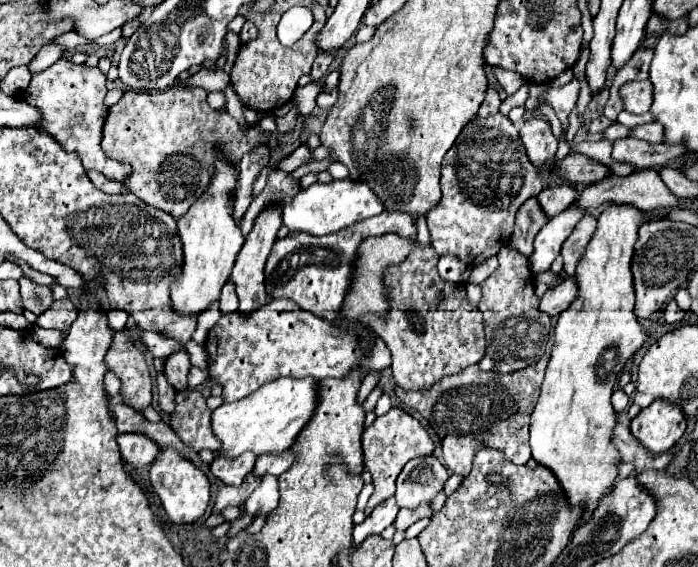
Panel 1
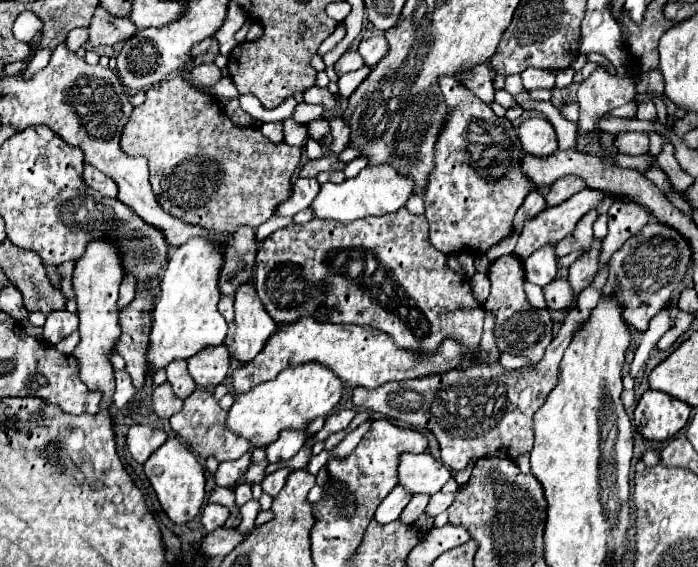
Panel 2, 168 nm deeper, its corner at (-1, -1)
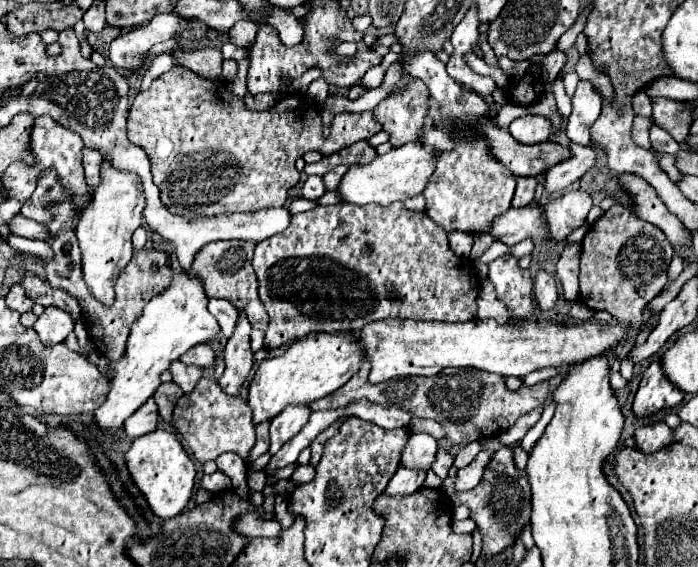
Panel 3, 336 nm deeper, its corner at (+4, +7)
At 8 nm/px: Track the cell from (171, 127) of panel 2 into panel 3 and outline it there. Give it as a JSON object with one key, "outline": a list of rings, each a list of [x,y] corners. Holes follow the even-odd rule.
{"outline":[[[177,66],[177,68],[173,68],[173,70],[165,72],[165,74],[161,74],[159,78],[153,80],[153,84],[151,84],[149,90],[139,92],[139,94],[135,96],[135,100],[133,100],[133,106],[131,106],[129,118],[127,118],[127,138],[129,138],[135,146],[139,146],[139,148],[143,148],[143,150],[147,152],[147,156],[149,156],[149,160],[151,160],[153,182],[155,182],[155,184],[159,186],[159,190],[161,190],[161,202],[167,206],[169,212],[173,212],[173,214],[177,214],[177,216],[185,216],[185,218],[195,218],[195,216],[221,216],[221,214],[233,214],[233,212],[259,212],[259,210],[269,208],[269,206],[271,206],[271,208],[283,206],[285,200],[287,200],[287,190],[293,188],[293,186],[297,184],[297,180],[299,180],[299,172],[297,172],[297,168],[295,168],[295,160],[297,160],[299,156],[303,156],[303,154],[309,152],[309,150],[317,150],[317,152],[321,152],[323,156],[329,156],[329,152],[337,152],[337,150],[347,148],[349,144],[355,144],[355,142],[359,142],[359,140],[367,140],[367,138],[371,138],[373,134],[377,134],[379,130],[381,130],[381,124],[375,120],[373,112],[359,112],[359,114],[347,114],[347,112],[343,112],[343,114],[337,114],[337,116],[335,116],[335,120],[333,120],[333,124],[331,124],[331,136],[325,138],[325,136],[323,136],[323,128],[321,128],[319,104],[315,104],[313,100],[309,100],[305,94],[301,94],[301,96],[299,96],[299,94],[293,94],[293,100],[289,100],[289,98],[279,100],[279,102],[275,104],[275,108],[271,108],[271,110],[251,112],[251,110],[245,108],[245,104],[243,104],[241,98],[233,96],[229,90],[227,90],[227,92],[221,90],[221,88],[217,86],[217,82],[205,80],[205,78],[197,76],[195,72],[191,72],[191,70],[187,70],[187,68],[181,68],[181,66]]]}

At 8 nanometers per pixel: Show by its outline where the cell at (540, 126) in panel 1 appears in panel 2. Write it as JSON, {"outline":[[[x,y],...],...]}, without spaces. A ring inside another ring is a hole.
{"outline":[[[530,118],[518,126],[522,150],[532,156],[550,156],[558,148],[554,126],[546,118]]]}

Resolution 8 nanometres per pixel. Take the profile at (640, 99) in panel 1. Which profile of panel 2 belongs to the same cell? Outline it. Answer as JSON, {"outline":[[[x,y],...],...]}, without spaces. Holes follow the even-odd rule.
{"outline":[[[652,100],[640,102],[640,106],[638,106],[638,118],[640,120],[656,120],[656,106],[654,106]]]}

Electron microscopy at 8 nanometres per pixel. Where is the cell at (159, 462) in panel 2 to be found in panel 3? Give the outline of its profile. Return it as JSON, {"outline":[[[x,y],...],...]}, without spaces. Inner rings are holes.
{"outline":[[[155,430],[137,438],[131,444],[129,452],[125,454],[125,460],[135,484],[141,488],[151,510],[159,518],[173,518],[185,510],[187,502],[193,496],[195,464],[191,462],[191,458],[187,456],[187,452],[183,450],[181,442],[175,438],[173,432]]]}

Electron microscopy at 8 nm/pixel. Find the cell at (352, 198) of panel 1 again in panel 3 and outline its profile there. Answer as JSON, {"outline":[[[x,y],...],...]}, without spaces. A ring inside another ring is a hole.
{"outline":[[[405,144],[399,148],[391,148],[385,156],[375,156],[369,164],[349,166],[347,174],[341,178],[339,188],[335,190],[341,196],[341,202],[365,206],[379,204],[389,206],[393,202],[403,202],[415,194],[421,194],[425,188],[425,180],[433,174],[431,160],[437,152],[427,152],[421,144]]]}

